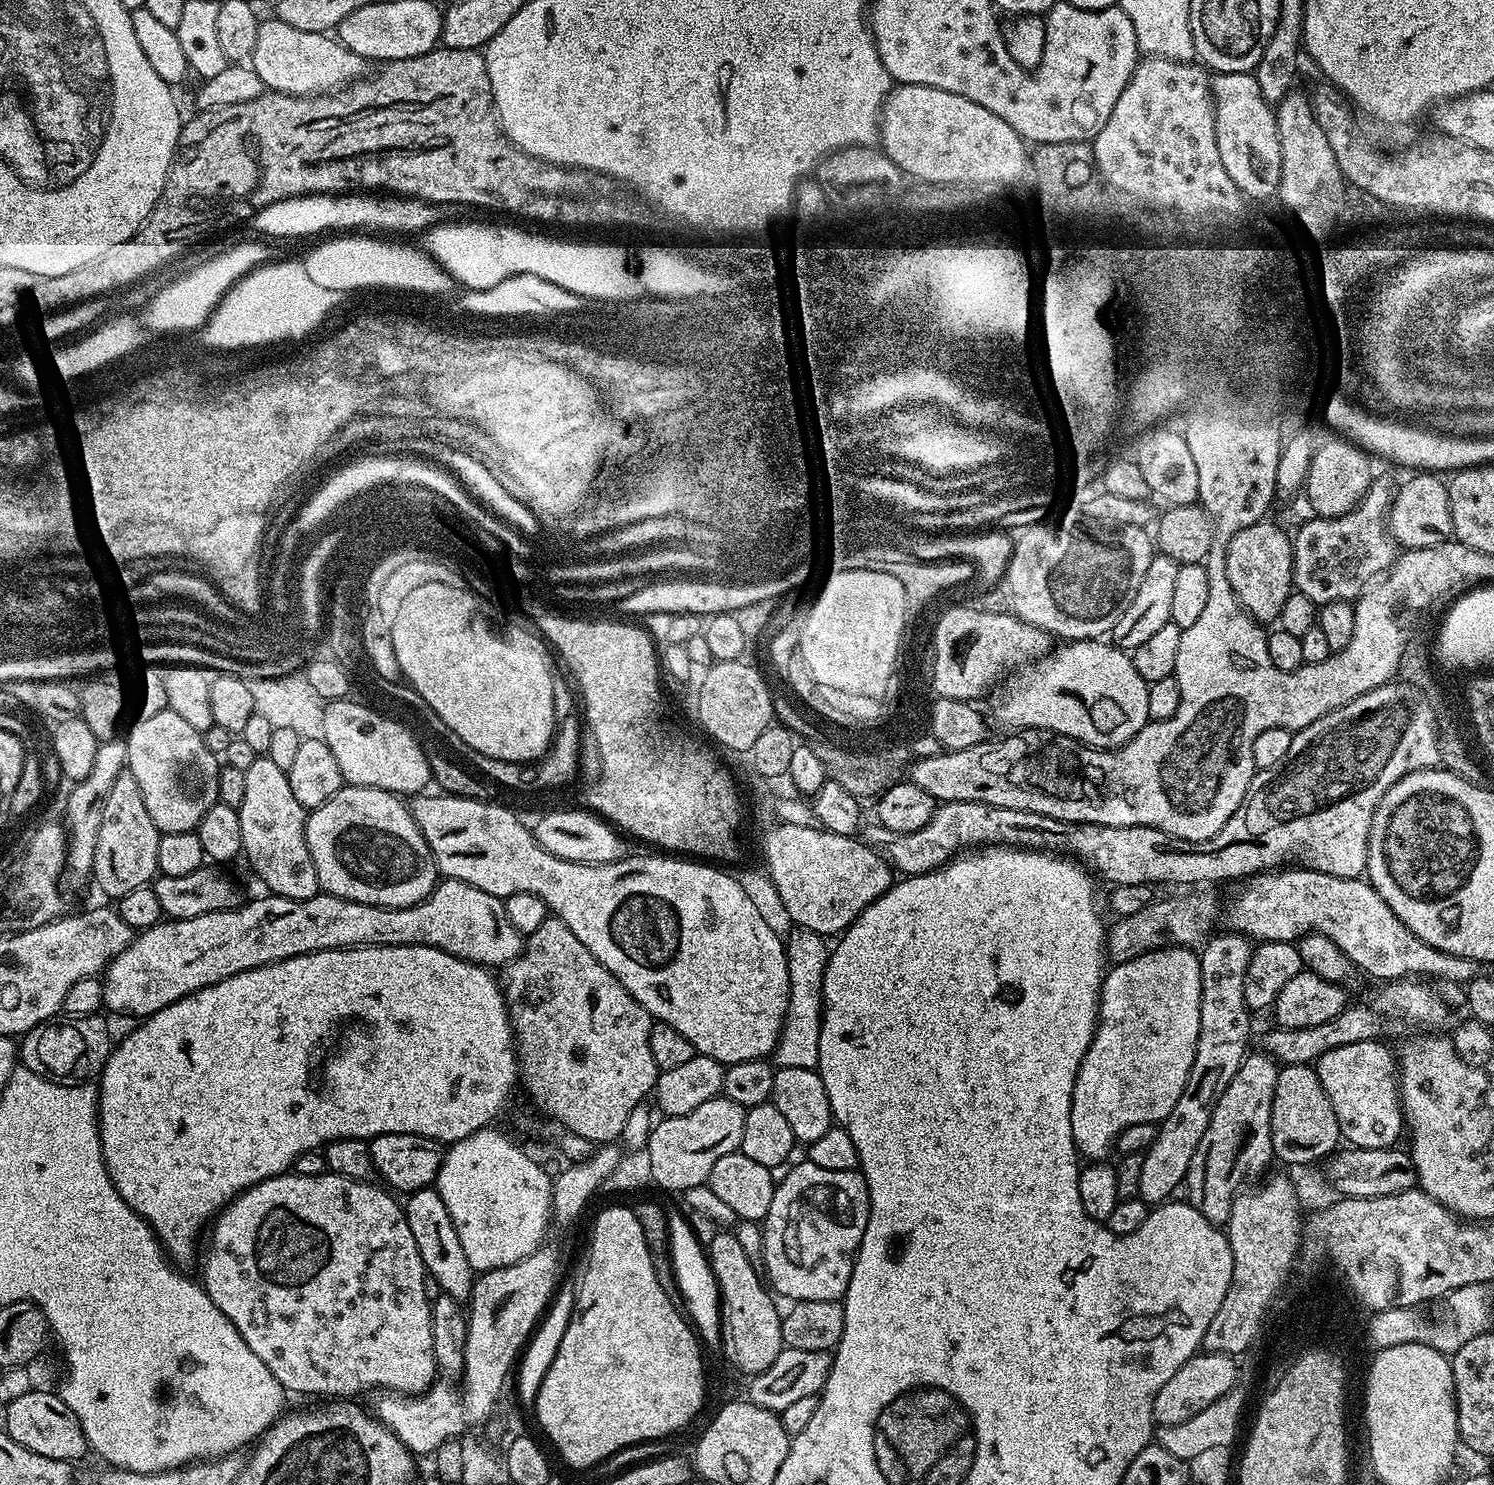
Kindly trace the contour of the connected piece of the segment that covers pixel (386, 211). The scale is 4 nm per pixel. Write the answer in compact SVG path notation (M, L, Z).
M328 193L326 195L292 196L290 199L280 199L270 206L264 207L251 217L250 225L262 233L266 238L281 240L280 238L298 238L312 236L320 232L369 232L372 234L388 234L384 232L417 232L421 233L443 221L443 212L439 207L430 203L413 203L397 196L383 196L371 193Z

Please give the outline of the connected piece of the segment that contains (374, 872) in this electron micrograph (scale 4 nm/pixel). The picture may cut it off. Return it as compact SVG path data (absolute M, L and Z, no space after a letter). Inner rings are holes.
M353 784L345 786L322 806L311 809L304 821L304 837L318 874L321 889L329 896L366 902L383 908L405 908L422 902L436 889L438 869L422 830L414 822L409 805L394 792Z

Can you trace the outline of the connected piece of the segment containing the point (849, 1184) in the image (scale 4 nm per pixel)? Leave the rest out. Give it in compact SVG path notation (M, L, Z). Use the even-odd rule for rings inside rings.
M807 1162L793 1163L792 1172L779 1177L770 1210L764 1215L764 1271L771 1291L777 1297L785 1296L788 1302L800 1300L839 1301L852 1277L852 1264L862 1242L868 1221L868 1187L859 1171L822 1170Z

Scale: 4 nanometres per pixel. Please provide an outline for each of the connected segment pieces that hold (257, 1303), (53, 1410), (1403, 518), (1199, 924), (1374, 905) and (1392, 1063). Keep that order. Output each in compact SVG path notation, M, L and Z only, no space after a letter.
M326 1170L326 1171L324 1171L324 1172L323 1172L323 1173L322 1173L322 1174L321 1174L321 1175L320 1175L320 1176L298 1176L298 1175L295 1175L295 1174L285 1174L285 1175L282 1175L282 1176L275 1176L275 1177L274 1177L274 1178L270 1178L270 1179L269 1179L269 1180L263 1180L263 1181L262 1181L262 1182L258 1182L258 1183L257 1183L257 1184L256 1184L256 1185L254 1185L254 1186L253 1186L253 1187L252 1187L252 1188L247 1188L247 1189L246 1189L246 1190L245 1190L245 1192L242 1192L242 1193L240 1193L240 1195L239 1195L239 1196L237 1196L237 1197L236 1197L236 1199L235 1199L235 1200L232 1200L232 1201L231 1201L231 1202L230 1202L230 1203L228 1203L228 1204L227 1204L227 1206L226 1206L226 1207L225 1207L225 1208L223 1208L223 1210L221 1210L221 1211L220 1211L220 1214L219 1214L219 1216L217 1216L217 1217L216 1217L216 1219L215 1219L215 1221L214 1221L214 1223L213 1223L213 1224L212 1224L212 1225L211 1225L211 1228L210 1228L210 1233L211 1233L211 1232L212 1232L212 1237L210 1237L210 1238L209 1238L209 1240L208 1240L208 1257L206 1257L206 1258L205 1258L205 1260L204 1260L204 1280L203 1280L203 1279L202 1279L202 1287L203 1287L203 1290L204 1290L204 1292L205 1292L205 1293L206 1293L206 1294L207 1294L207 1296L208 1296L208 1297L209 1297L209 1298L210 1298L210 1302L214 1302L214 1306L218 1306L218 1310L222 1310L222 1314L226 1314L226 1318L230 1318L230 1322L231 1322L231 1323L232 1323L232 1325L233 1325L233 1326L234 1326L234 1327L235 1327L235 1328L236 1328L236 1329L237 1329L237 1330L238 1330L238 1334L242 1334L242 1338L243 1338L243 1339L244 1339L244 1341L245 1341L245 1342L246 1342L246 1346L250 1346L250 1350L254 1350L254 1354L258 1354L258 1358L262 1358L262 1363L264 1363L264 1365L265 1365L265 1366L266 1366L266 1370L270 1370L270 1374L274 1374L274 1378L278 1378L278 1382L279 1382L279 1383L280 1383L280 1385L282 1385L282 1387L284 1387L284 1388L285 1388L285 1390L287 1390L287 1391L288 1391L288 1392L289 1392L289 1393L292 1393L292 1392L301 1392L301 1394L302 1394L302 1395L304 1395L304 1396L332 1396L332 1397L328 1397L328 1398L352 1398L352 1397L348 1397L348 1396L352 1396L352 1395L354 1395L354 1394L355 1394L355 1392L364 1392L364 1391L366 1391L366 1390L367 1390L367 1388L380 1388L380 1389L376 1389L376 1390L383 1390L383 1391L384 1391L384 1392L385 1392L385 1393L388 1393L388 1394L403 1394L403 1395L405 1395L405 1396L419 1396L419 1395L420 1395L420 1393L421 1393L421 1392L425 1392L425 1390L426 1390L426 1389L427 1389L427 1388L431 1388L431 1387L432 1387L432 1385L433 1385L433 1383L434 1383L434 1381L435 1381L435 1380L436 1380L436 1379L437 1379L437 1376L438 1376L438 1373L437 1373L437 1371L436 1371L436 1359L435 1359L435 1358L434 1358L434 1338L433 1338L433 1336L432 1336L432 1335L431 1335L431 1334L430 1334L430 1322L431 1322L431 1321L432 1321L432 1305L431 1305L431 1303L430 1303L430 1295L429 1295L429 1296L428 1296L428 1292L427 1292L427 1290L426 1290L426 1289L424 1289L424 1280L425 1280L425 1281L426 1281L426 1273L425 1273L425 1270L424 1270L424 1263L423 1263L423 1262L422 1262L422 1258L421 1258L421 1257L420 1257L420 1255L419 1255L419 1254L418 1254L418 1246L417 1246L417 1244L415 1244L415 1242L414 1242L414 1234L410 1234L410 1222L406 1222L406 1214L405 1214L405 1213L404 1213L404 1209L403 1209L403 1207L402 1207L402 1204L401 1204L401 1201L400 1201L400 1200L399 1200L399 1199L398 1199L398 1200L397 1200L397 1201L396 1201L396 1200L395 1200L395 1198L396 1198L396 1199L397 1199L397 1197L396 1197L396 1196L395 1196L395 1195L393 1195L393 1193L392 1193L392 1192L391 1192L391 1191L388 1191L388 1190L385 1190L385 1189L384 1189L384 1188L383 1188L383 1187L380 1187L380 1188L381 1188L381 1189L380 1189L380 1188L375 1188L375 1186L374 1186L374 1185L372 1185L372 1184L368 1184L368 1183L372 1183L372 1182L365 1182L365 1181L364 1181L364 1180L363 1180L363 1179L360 1179L360 1178L353 1178L353 1177L350 1177L350 1176L339 1176L339 1175L338 1175L338 1174L334 1174L334 1173L333 1173L333 1172L330 1172L330 1171L327 1171L327 1170Z
M55 1391L27 1392L22 1394L22 1398L14 1398L14 1402L7 1404L3 1411L3 1431L14 1438L18 1446L26 1446L26 1450L34 1450L34 1454L42 1454L46 1458L69 1462L77 1462L84 1455L89 1455L88 1439L78 1418L74 1418L70 1406L66 1406L66 1402Z
M1431 472L1412 474L1401 488L1395 489L1392 508L1388 512L1388 532L1401 549L1438 546L1451 541L1452 519L1448 485L1439 475Z
M1198 890L1196 894L1184 894L1174 898L1158 898L1138 910L1135 914L1119 917L1111 923L1105 937L1107 957L1115 964L1121 964L1144 952L1159 948L1192 946L1212 926L1220 916L1217 898L1208 890Z
M1307 866L1287 868L1257 875L1245 883L1248 885L1222 912L1222 920L1231 931L1256 942L1296 942L1309 932L1317 932L1338 946L1349 965L1357 964L1376 982L1433 976L1436 982L1467 986L1478 975L1477 961L1446 954L1422 942L1382 902L1382 896L1367 879L1338 878Z
M1363 1040L1350 1042L1350 1046L1338 1046L1317 1060L1315 1065L1322 1090L1334 1106L1338 1118L1341 1137L1353 1148L1391 1148L1405 1131L1404 1110L1400 1106L1400 1081L1398 1079L1398 1060L1390 1049L1380 1040Z

